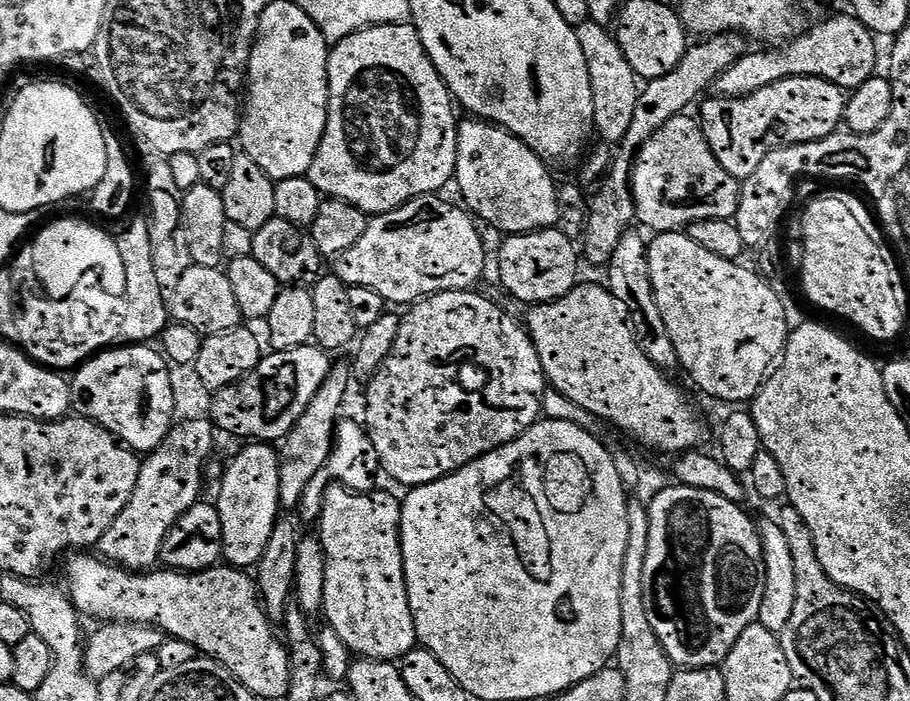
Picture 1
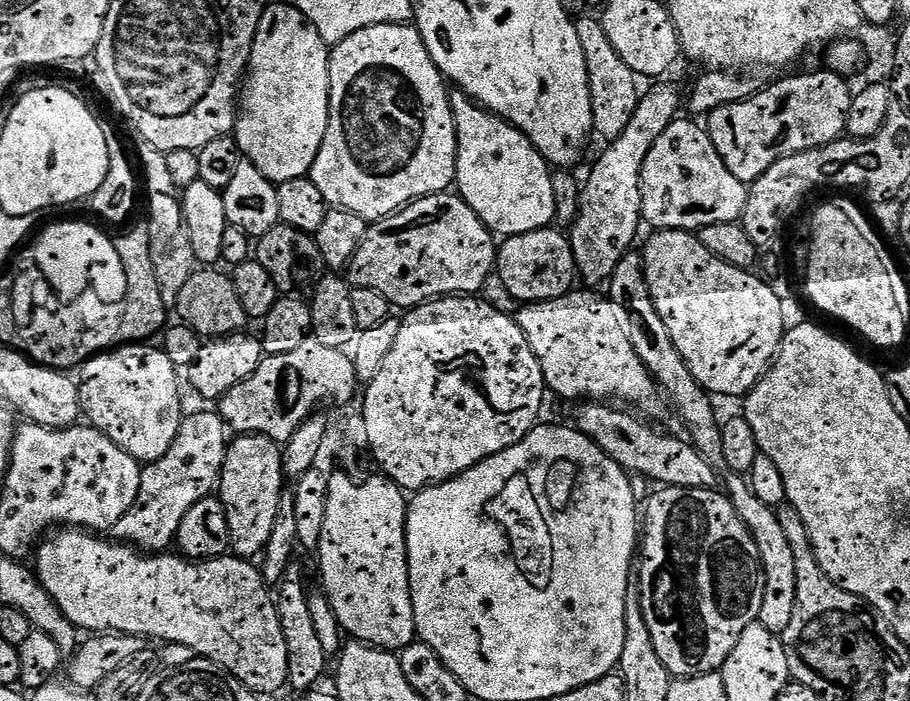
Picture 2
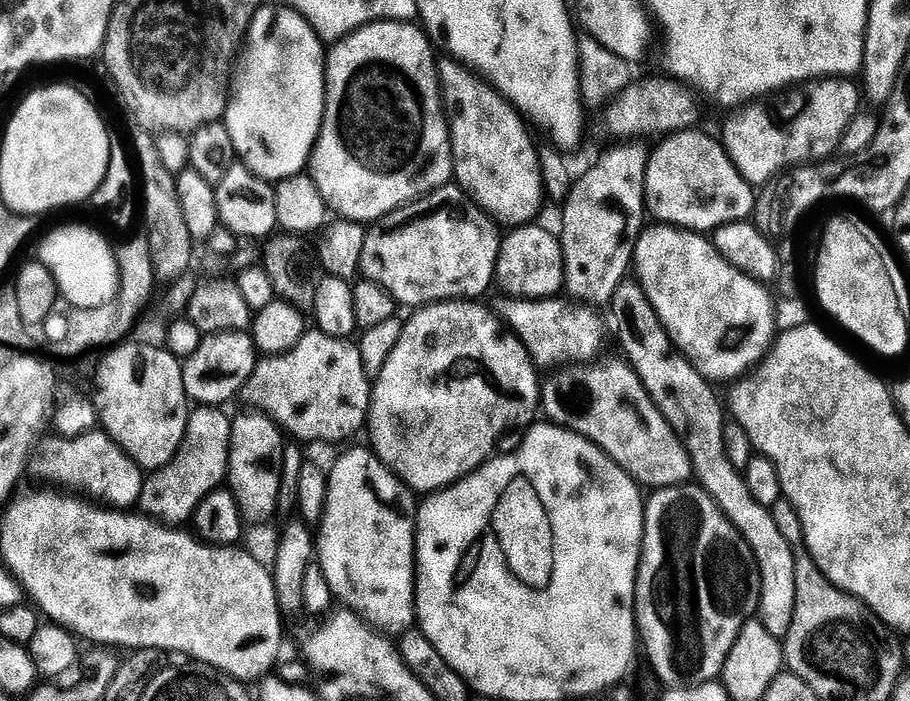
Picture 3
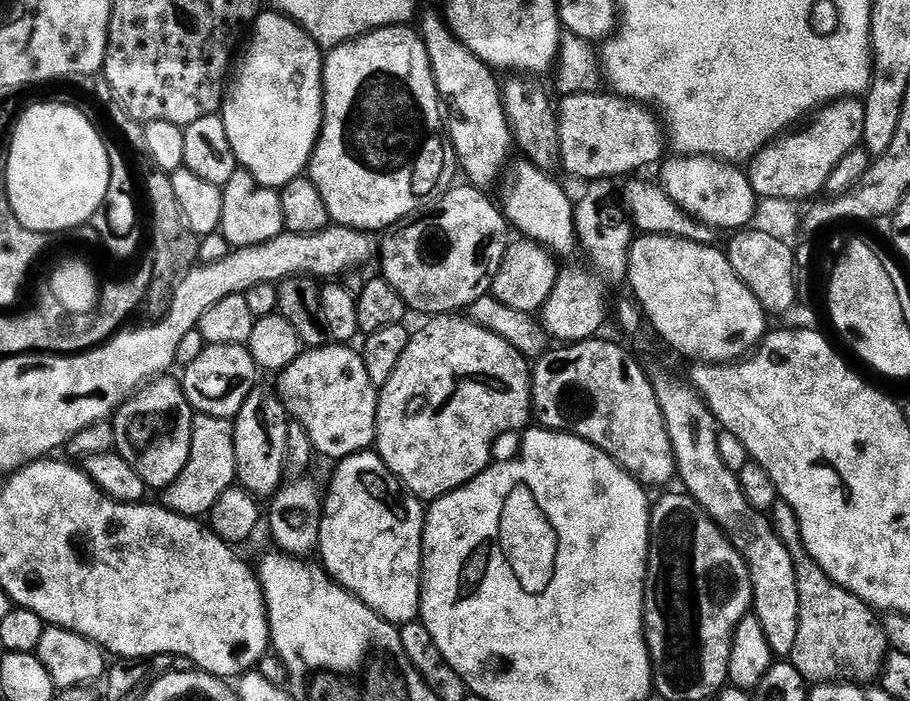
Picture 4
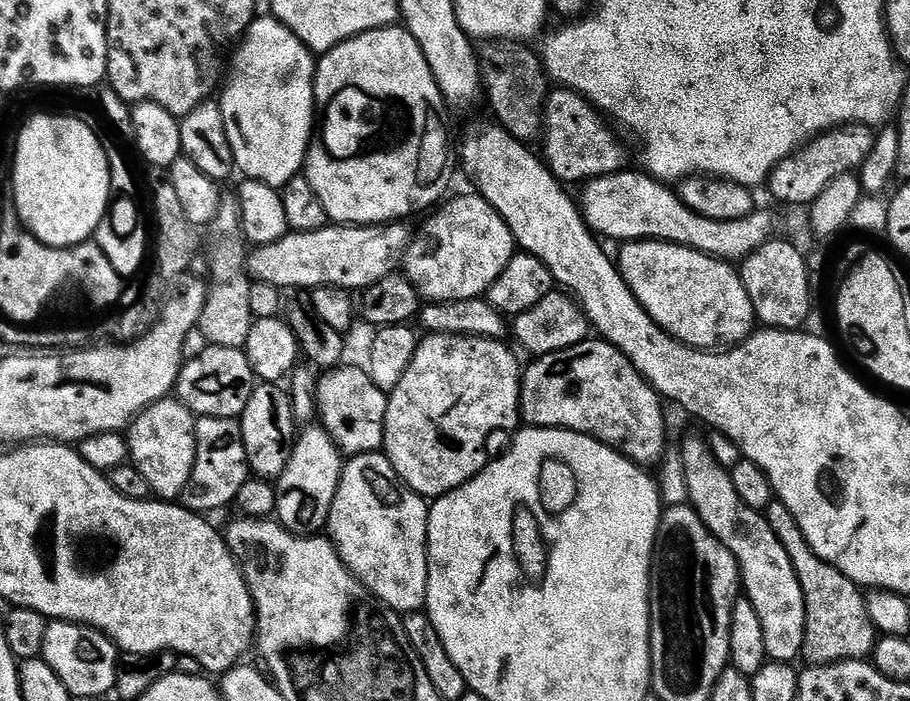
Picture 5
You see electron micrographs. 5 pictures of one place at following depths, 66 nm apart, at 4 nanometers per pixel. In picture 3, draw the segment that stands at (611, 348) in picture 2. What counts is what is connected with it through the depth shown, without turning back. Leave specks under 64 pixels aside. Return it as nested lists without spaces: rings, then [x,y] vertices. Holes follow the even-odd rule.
[[[500,298],[497,304],[494,304],[494,311],[505,325],[521,340],[526,346],[526,350],[532,356],[532,363],[537,369],[552,370],[557,367],[559,360],[568,360],[564,362],[580,362],[583,356],[588,356],[596,348],[596,320],[591,316],[591,311],[580,310],[578,312],[571,308],[571,303],[563,304],[563,299],[549,298],[547,300],[521,300],[519,298]]]

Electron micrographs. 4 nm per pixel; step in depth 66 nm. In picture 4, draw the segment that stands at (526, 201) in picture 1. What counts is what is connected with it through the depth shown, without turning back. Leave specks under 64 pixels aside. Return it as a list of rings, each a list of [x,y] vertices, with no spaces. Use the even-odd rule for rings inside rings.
[[[439,11],[419,17],[418,31],[424,40],[426,54],[430,54],[430,66],[443,107],[456,117],[446,124],[450,147],[456,152],[459,167],[464,167],[467,183],[484,190],[500,176],[504,163],[514,152],[512,127],[504,109],[504,93],[497,73],[478,58],[449,28],[447,19]]]

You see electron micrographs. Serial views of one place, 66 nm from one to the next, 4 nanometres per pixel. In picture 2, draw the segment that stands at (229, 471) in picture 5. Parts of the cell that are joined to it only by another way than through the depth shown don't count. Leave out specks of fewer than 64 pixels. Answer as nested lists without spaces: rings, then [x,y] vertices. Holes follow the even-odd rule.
[[[219,411],[185,415],[180,421],[174,446],[170,446],[170,450],[166,450],[162,458],[141,471],[138,498],[118,525],[118,532],[125,536],[121,537],[140,550],[167,549],[164,547],[173,543],[182,518],[186,518],[188,511],[199,500],[204,500],[217,491],[229,443],[230,429]]]

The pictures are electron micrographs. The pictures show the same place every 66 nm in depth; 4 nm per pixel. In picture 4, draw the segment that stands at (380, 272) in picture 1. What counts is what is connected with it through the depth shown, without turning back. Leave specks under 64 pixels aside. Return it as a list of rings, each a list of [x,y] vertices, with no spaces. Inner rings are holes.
[[[459,184],[447,189],[443,196],[435,197],[423,214],[393,227],[385,235],[389,236],[383,237],[378,257],[378,265],[384,271],[381,272],[383,279],[388,280],[398,290],[400,297],[413,313],[425,312],[425,317],[428,318],[471,309],[472,304],[478,302],[478,298],[489,295],[510,243],[510,225],[498,204],[487,196],[489,193],[474,184]]]

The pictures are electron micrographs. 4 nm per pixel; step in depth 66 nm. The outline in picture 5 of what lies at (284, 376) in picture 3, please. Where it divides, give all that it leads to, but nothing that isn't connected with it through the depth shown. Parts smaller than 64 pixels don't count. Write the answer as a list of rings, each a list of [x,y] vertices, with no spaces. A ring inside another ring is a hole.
[[[341,366],[319,377],[316,392],[318,420],[345,457],[379,452],[384,446],[384,423],[388,417],[388,393],[378,390],[363,367]]]

